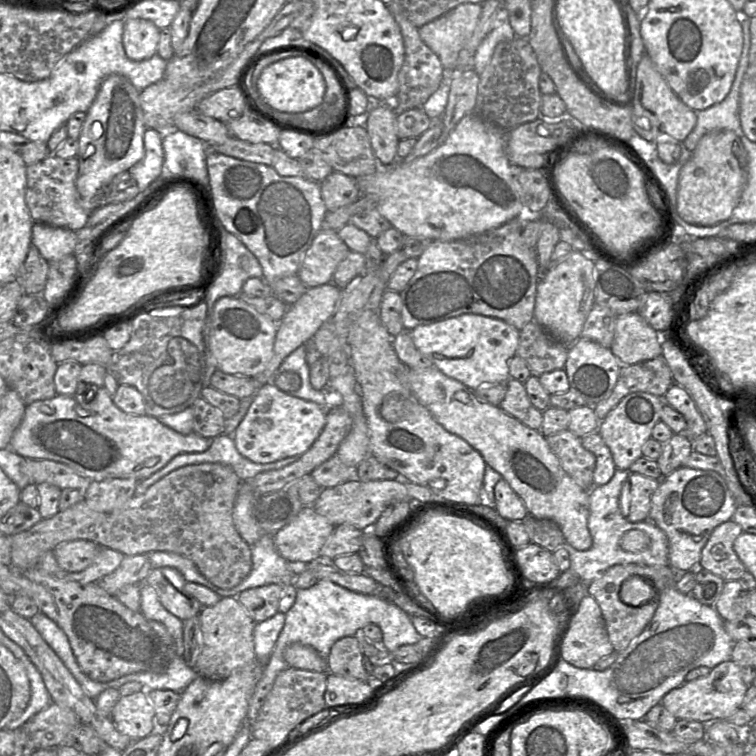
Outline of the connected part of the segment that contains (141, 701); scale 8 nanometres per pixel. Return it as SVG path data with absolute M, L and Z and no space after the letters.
M146 690L121 696L110 714L116 729L132 740L145 738L152 733L154 716L154 707Z

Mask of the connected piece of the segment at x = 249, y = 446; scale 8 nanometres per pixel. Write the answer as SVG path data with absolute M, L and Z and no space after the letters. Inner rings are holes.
M274 383L261 385L232 437L237 451L255 463L266 464L303 455L326 423L327 409L281 391Z

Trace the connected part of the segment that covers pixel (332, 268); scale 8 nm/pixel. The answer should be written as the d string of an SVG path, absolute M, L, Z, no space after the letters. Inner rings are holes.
M321 229L306 251L296 275L307 288L331 283L338 265L349 252L338 231Z

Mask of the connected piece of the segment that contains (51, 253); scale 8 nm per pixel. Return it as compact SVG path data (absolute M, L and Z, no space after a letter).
M37 222L32 226L31 243L48 262L74 254L77 242L76 231Z

